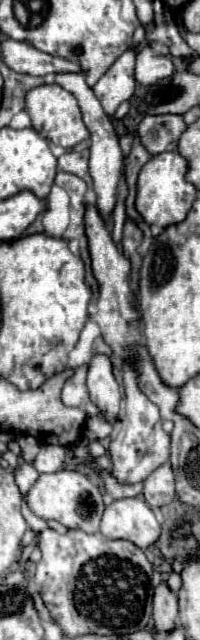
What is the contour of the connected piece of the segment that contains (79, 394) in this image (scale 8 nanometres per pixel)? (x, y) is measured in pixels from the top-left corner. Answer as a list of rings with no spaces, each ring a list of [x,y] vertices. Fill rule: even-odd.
[[[81,366],[75,370],[75,374],[65,382],[63,386],[63,404],[67,406],[75,406],[75,408],[81,408],[85,410],[89,416],[103,416],[101,410],[91,402],[89,398],[89,392],[87,392],[87,386],[85,386],[85,374],[87,374],[87,368]]]

